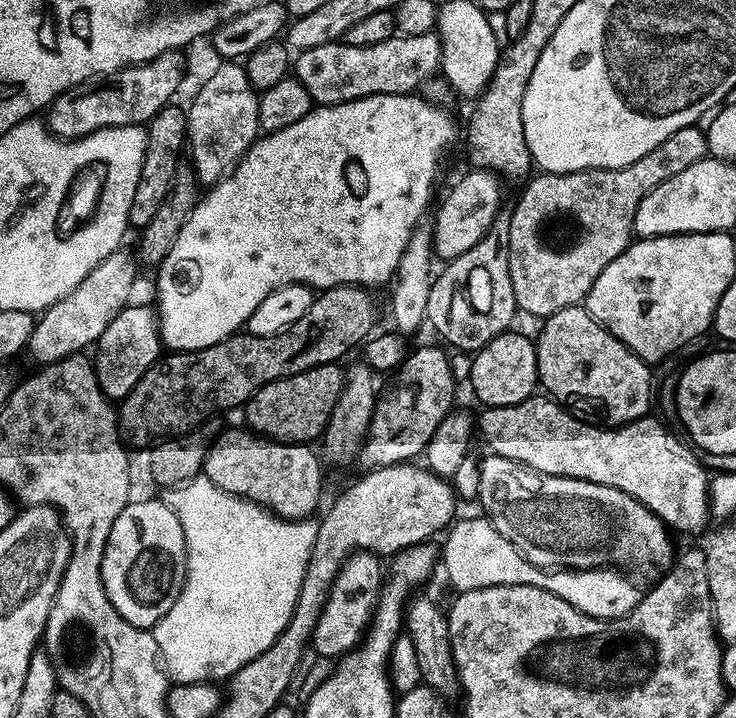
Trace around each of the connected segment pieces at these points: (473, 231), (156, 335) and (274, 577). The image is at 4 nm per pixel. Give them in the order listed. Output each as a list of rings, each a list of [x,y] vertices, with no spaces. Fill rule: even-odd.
[[[468,170],[468,173],[449,190],[448,197],[441,202],[440,209],[436,212],[436,224],[431,225],[434,252],[437,257],[441,256],[441,261],[447,262],[466,254],[466,250],[474,250],[474,246],[478,246],[478,242],[482,242],[482,238],[493,231],[492,223],[500,212],[500,184],[502,184],[501,177],[495,172]]]
[[[129,303],[127,308],[121,310],[118,318],[106,326],[106,330],[98,333],[98,339],[94,345],[94,367],[98,386],[102,394],[108,397],[109,401],[119,402],[134,390],[136,381],[150,370],[153,364],[162,355],[162,341],[160,338],[160,321],[153,309],[144,304]],[[124,376],[132,376],[124,380]]]
[[[203,474],[185,484],[163,489],[162,499],[182,522],[186,538],[188,573],[182,590],[170,610],[151,629],[160,651],[165,672],[172,684],[227,681],[251,659],[270,649],[287,628],[297,605],[300,587],[314,555],[314,538],[318,534],[315,519],[284,520],[260,504],[230,494]]]

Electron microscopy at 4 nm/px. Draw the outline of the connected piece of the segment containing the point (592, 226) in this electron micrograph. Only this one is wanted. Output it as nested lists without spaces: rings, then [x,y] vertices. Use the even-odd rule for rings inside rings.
[[[693,126],[670,134],[666,142],[625,168],[588,168],[585,172],[544,172],[536,174],[540,176],[533,175],[512,208],[506,236],[507,281],[514,286],[517,309],[521,313],[529,312],[532,316],[547,318],[558,310],[579,305],[587,297],[590,286],[594,286],[598,274],[602,274],[602,270],[606,270],[606,266],[610,266],[610,262],[614,262],[614,258],[618,258],[618,254],[625,252],[633,243],[632,227],[638,202],[642,202],[642,198],[654,190],[654,186],[666,182],[666,178],[686,170],[686,166],[694,166],[694,162],[707,156],[708,137],[705,129]]]

